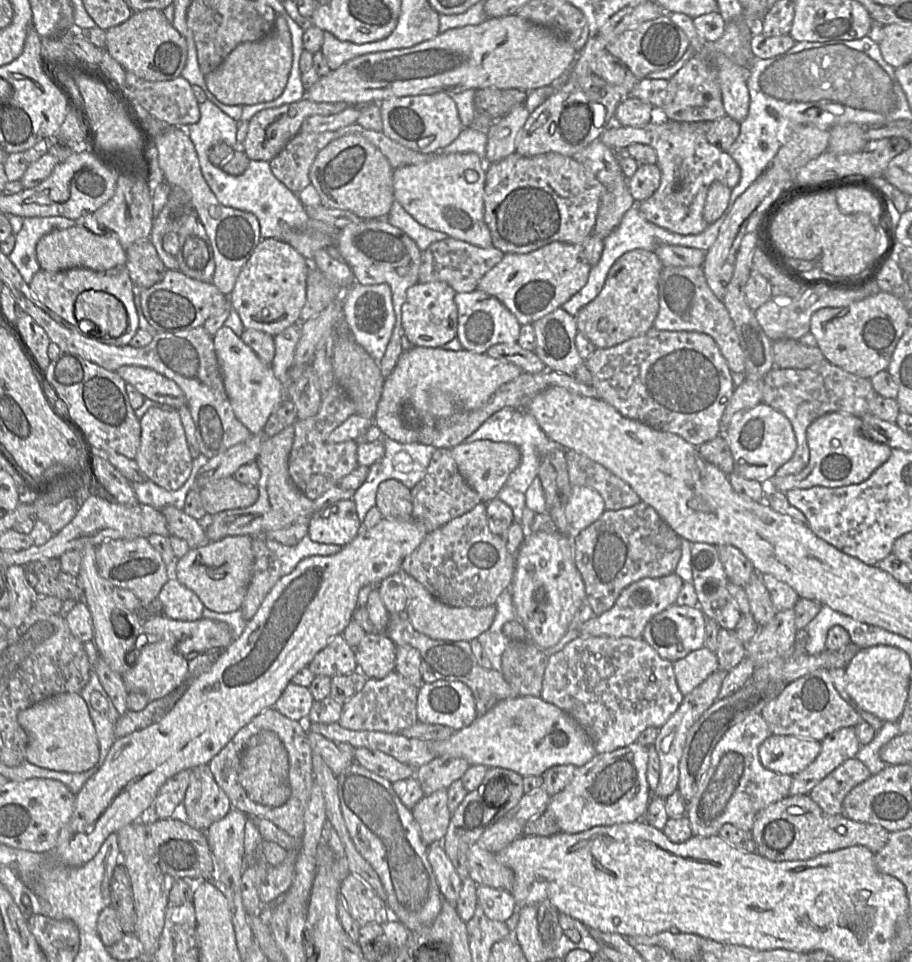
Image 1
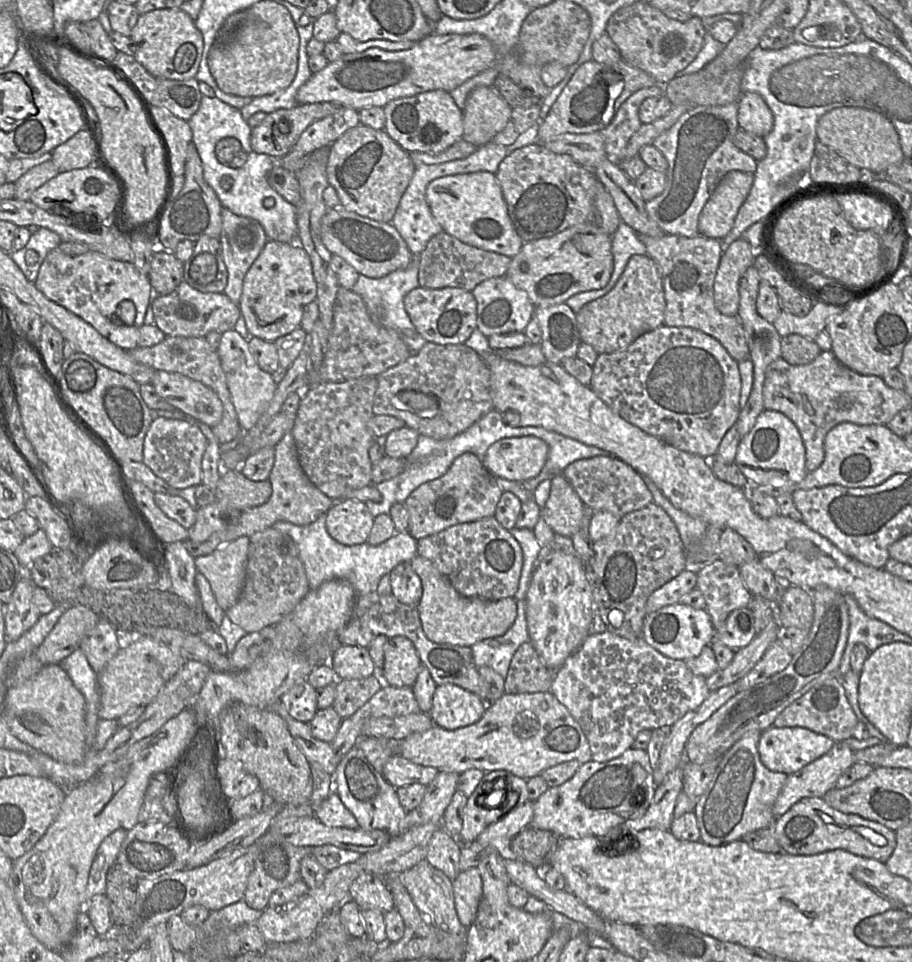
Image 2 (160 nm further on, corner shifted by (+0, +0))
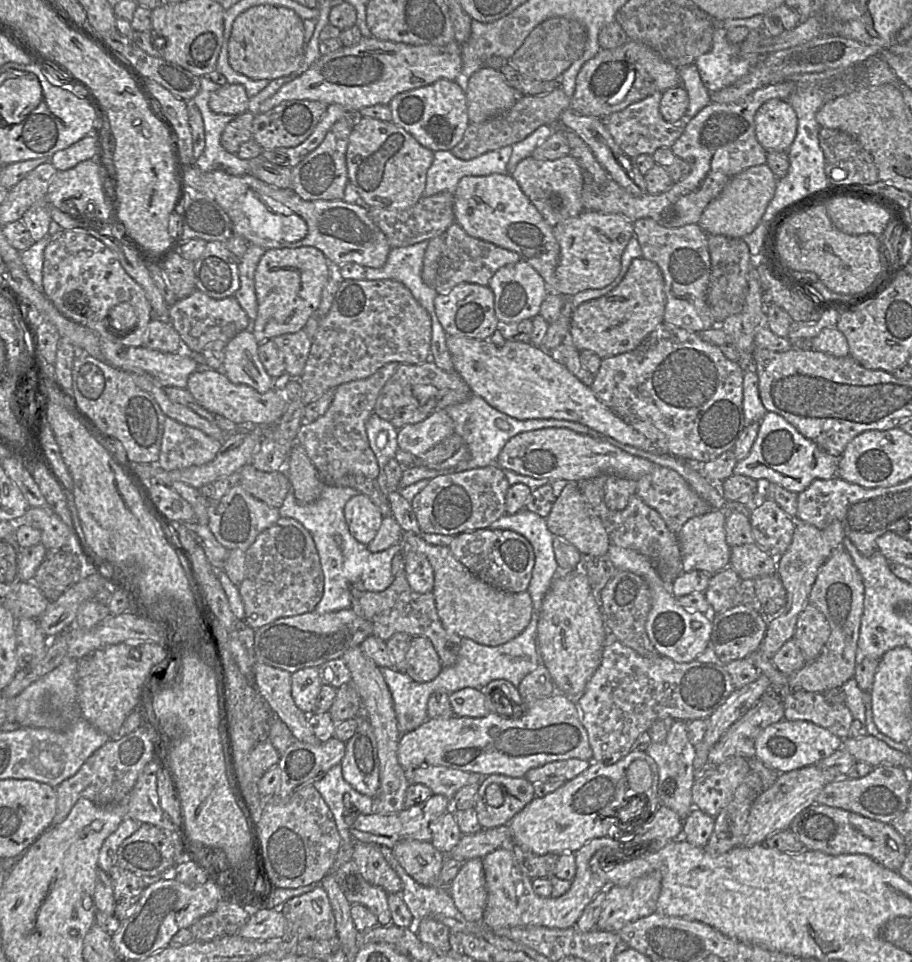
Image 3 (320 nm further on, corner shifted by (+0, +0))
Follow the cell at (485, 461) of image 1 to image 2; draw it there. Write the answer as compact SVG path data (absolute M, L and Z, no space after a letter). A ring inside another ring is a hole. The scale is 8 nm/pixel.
M537 437L504 438L488 448L481 461L495 478L525 481L539 475L548 453L548 445Z

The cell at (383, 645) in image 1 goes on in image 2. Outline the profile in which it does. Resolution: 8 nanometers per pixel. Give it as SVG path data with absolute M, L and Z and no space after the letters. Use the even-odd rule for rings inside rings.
M388 638L384 645L384 661L378 669L382 681L394 687L411 687L423 667L417 651L408 638Z

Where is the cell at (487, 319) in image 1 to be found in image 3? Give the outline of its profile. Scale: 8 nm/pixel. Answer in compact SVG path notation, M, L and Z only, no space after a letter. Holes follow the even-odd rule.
M519 260L500 268L488 285L494 293L495 315L500 324L532 319L540 312L540 306L549 292L543 277L528 263Z

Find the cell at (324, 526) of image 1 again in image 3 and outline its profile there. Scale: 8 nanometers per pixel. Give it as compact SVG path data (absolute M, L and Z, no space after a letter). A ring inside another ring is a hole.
M358 494L345 504L344 517L351 535L367 545L376 536L384 516L368 496Z

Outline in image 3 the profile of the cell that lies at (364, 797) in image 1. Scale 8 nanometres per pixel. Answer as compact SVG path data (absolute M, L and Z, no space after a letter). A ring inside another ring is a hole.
M361 712L356 718L356 731L345 743L345 754L340 762L342 776L359 793L375 798L380 786L377 742L367 715Z

